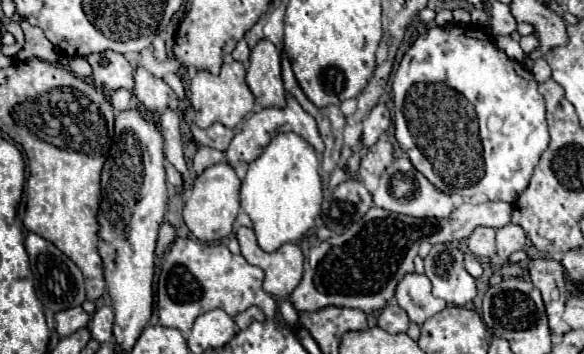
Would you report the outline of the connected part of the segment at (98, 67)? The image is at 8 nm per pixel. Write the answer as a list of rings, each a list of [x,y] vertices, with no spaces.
[[[106,51],[106,53],[92,53],[86,57],[86,61],[94,69],[94,85],[96,89],[104,91],[106,95],[114,93],[116,89],[132,89],[134,87],[134,69],[126,61],[124,55]]]

